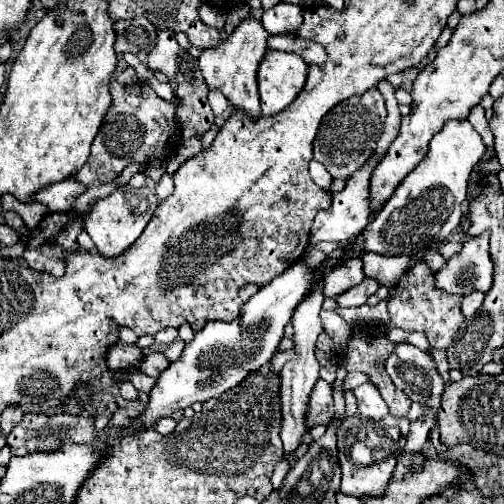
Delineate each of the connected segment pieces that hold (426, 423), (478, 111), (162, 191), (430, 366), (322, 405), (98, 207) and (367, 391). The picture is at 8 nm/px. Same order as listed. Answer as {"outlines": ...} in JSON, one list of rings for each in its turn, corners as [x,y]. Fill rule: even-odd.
{"outlines":[[[[428,414],[422,422],[410,422],[410,434],[406,436],[406,444],[402,448],[404,454],[420,452],[428,440],[430,430],[434,428],[434,414]]],[[[480,104],[472,108],[468,120],[470,120],[470,124],[476,128],[476,132],[480,132],[480,136],[482,136],[482,140],[484,140],[484,146],[490,148],[490,150],[494,150],[494,136],[492,136],[490,124],[488,124],[488,120],[486,120],[484,108],[482,108]]],[[[164,174],[164,176],[160,178],[160,182],[156,182],[156,194],[158,194],[160,200],[164,200],[164,198],[168,198],[172,192],[174,192],[172,176],[170,176],[170,174]]],[[[400,344],[392,352],[392,370],[386,370],[394,386],[406,392],[414,402],[426,404],[432,412],[440,406],[444,380],[436,372],[432,356],[412,344]]],[[[318,380],[312,396],[310,396],[310,412],[308,412],[308,426],[328,424],[332,418],[332,386],[324,380]]],[[[116,188],[114,194],[98,198],[88,214],[84,216],[84,230],[90,234],[102,256],[118,256],[122,254],[146,228],[154,210],[158,208],[158,198],[150,188]]],[[[368,382],[360,388],[356,388],[354,394],[356,394],[356,400],[358,400],[358,412],[362,416],[368,416],[372,420],[382,420],[384,416],[390,414],[390,408],[384,402],[384,398],[380,396],[380,390],[376,388],[376,384]]]]}

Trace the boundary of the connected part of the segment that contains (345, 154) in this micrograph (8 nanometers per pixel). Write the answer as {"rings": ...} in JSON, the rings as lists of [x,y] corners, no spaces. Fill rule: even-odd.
{"rings":[[[370,88],[362,96],[352,96],[348,100],[342,100],[322,118],[320,130],[314,138],[314,160],[322,162],[332,178],[344,180],[352,176],[356,168],[362,168],[364,162],[374,152],[376,142],[384,128],[384,118],[386,118],[386,106],[378,88]]]}

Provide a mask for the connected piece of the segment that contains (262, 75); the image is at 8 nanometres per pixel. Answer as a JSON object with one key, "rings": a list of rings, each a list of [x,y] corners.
{"rings":[[[268,50],[258,66],[258,94],[262,116],[272,116],[284,110],[302,90],[308,74],[308,64],[286,52]]]}

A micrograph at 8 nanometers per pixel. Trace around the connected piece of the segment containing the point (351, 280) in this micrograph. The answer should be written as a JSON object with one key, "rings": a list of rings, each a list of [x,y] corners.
{"rings":[[[354,256],[354,258],[346,260],[342,266],[338,266],[336,270],[332,270],[332,272],[326,276],[324,296],[326,296],[326,298],[334,298],[334,296],[346,292],[346,290],[352,288],[352,286],[358,286],[362,280],[364,280],[362,260]]]}

